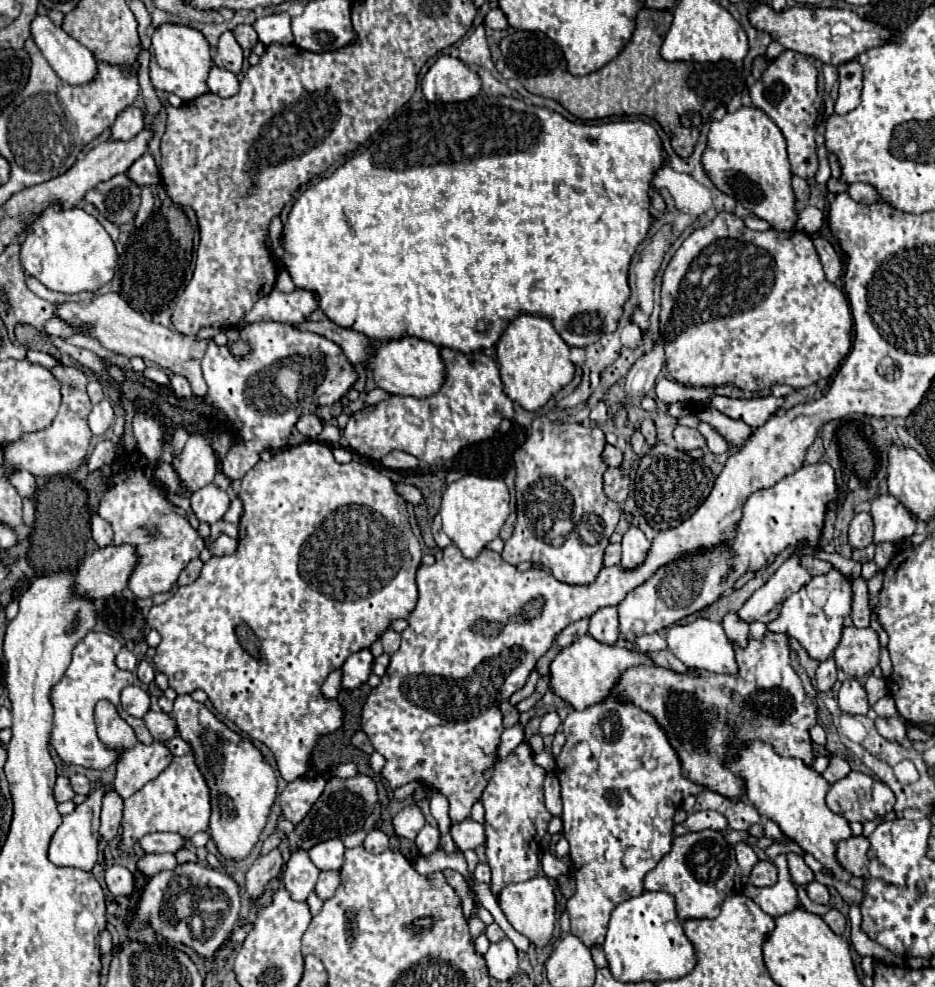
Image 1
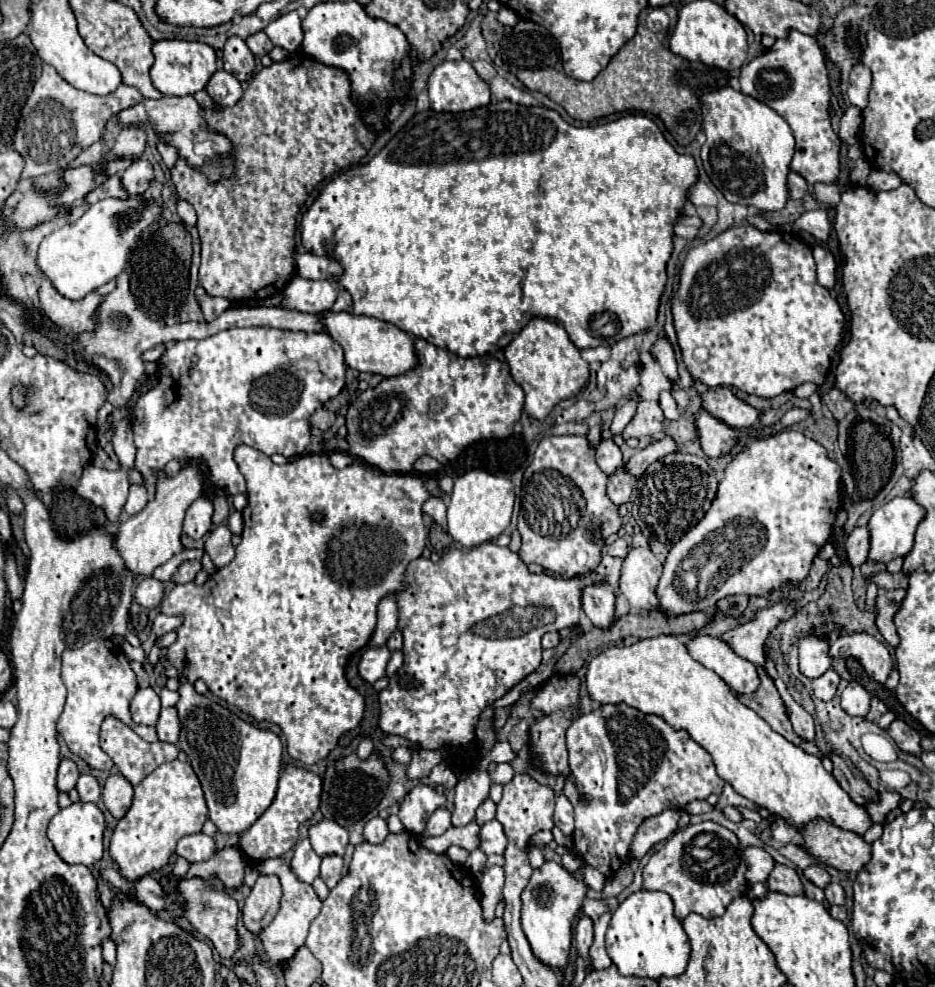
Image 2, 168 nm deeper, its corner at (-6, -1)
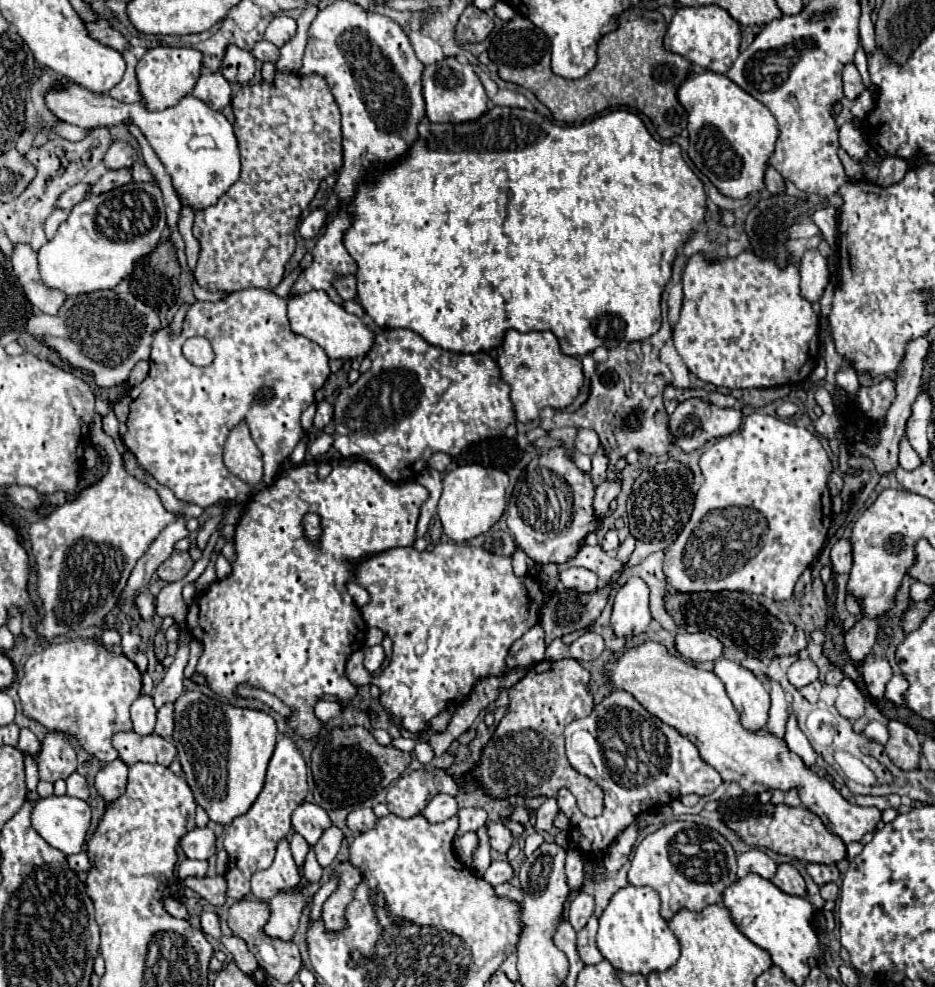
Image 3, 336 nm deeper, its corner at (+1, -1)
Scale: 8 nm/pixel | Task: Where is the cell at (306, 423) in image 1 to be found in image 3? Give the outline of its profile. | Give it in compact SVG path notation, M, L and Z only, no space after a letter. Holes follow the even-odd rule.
M321 401L317 405L317 415L315 415L315 423L313 425L321 431L331 423L331 419L333 419L333 405L327 403L327 401Z

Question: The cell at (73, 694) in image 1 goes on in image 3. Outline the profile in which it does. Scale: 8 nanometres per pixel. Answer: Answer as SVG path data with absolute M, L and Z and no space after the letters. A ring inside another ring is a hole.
M87 639L51 645L35 653L25 663L25 675L19 683L19 699L25 717L47 729L71 733L87 753L103 763L113 761L111 737L117 731L131 731L129 707L137 695L141 695L141 673L135 663Z

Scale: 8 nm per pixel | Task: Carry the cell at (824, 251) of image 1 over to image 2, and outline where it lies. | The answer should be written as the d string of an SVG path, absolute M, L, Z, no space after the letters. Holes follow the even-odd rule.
M816 245L814 247L814 261L816 261L816 271L818 271L818 283L832 289L834 283L836 283L836 261L834 261L834 255L822 247L822 245Z

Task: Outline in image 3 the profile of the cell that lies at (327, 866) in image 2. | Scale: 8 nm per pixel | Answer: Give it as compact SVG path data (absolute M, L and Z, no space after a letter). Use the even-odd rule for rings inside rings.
M331 825L323 831L321 839L315 845L317 861L321 863L321 867L329 867L335 861L337 851L341 847L341 841L343 841L343 831L337 825Z

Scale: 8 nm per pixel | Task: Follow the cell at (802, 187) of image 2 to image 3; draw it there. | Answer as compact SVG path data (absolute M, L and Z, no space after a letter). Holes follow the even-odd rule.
M767 165L767 169L765 169L765 187L769 193L785 191L785 179L771 165Z

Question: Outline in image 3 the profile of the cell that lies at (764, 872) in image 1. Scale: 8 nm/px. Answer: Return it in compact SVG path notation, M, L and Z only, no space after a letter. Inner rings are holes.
M783 863L779 865L777 869L777 875L773 877L773 883L787 895L799 895L799 897L805 897L807 895L807 887L805 887L805 879L801 877L801 873L789 865L789 863Z

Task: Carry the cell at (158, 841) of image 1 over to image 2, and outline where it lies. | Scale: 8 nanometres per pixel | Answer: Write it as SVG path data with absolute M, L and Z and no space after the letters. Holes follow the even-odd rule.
M204 833L186 835L186 837L182 837L178 841L178 847L176 847L176 855L184 857L190 863L206 861L214 851L216 851L214 839L208 837L208 835L204 835Z

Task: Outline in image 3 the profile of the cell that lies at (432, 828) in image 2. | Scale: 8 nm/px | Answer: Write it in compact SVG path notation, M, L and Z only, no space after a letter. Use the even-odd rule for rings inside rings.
M439 793L435 795L429 805L425 807L423 815L431 821L431 823L441 823L441 821L447 821L449 817L457 815L459 807L457 807L457 801L453 795L447 795L447 793Z

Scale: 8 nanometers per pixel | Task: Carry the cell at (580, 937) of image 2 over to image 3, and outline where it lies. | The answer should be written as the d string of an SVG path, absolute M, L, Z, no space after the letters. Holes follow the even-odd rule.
M581 891L571 903L569 903L569 911L567 911L567 919L571 921L573 929L579 931L581 927L585 927L587 919L593 915L595 909L595 899L593 895L589 895L587 891Z

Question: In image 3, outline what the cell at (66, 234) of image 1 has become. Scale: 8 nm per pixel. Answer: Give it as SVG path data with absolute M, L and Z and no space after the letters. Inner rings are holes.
M129 183L121 189L101 193L97 197L87 197L81 203L77 203L77 207L71 209L67 221L59 227L55 237L39 249L41 279L47 287L55 287L65 295L91 293L99 289L115 289L125 277L133 273L135 263L141 257L149 255L153 247L157 247L159 239L163 237L163 231L165 231L165 203L157 183ZM125 195L131 197L131 203L125 201ZM115 199L119 199L117 201L119 205L123 203L121 211L119 207L115 209Z

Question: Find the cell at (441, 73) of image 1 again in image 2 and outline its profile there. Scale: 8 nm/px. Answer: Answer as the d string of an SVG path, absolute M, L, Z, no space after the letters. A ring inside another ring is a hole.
M442 61L428 79L434 111L470 111L490 103L490 87L466 61Z

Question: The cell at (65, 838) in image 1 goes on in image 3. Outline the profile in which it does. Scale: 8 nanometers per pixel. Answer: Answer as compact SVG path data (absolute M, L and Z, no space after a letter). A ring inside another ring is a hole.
M51 795L51 797L41 797L37 805L33 807L33 827L35 831L55 849L59 849L65 855L79 853L85 845L85 835L91 825L91 809L85 801L73 799L69 795Z

